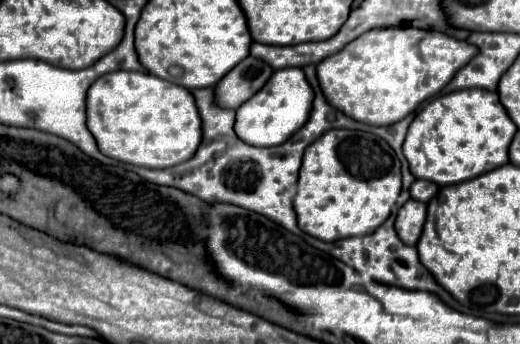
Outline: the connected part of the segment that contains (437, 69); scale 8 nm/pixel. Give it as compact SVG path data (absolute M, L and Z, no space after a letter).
M386 27L374 29L352 43L348 43L340 53L326 57L316 65L316 75L324 97L344 115L366 125L392 125L412 113L422 101L436 95L458 69L462 69L476 55L476 47L468 41L454 39L442 31L422 31L412 27Z

